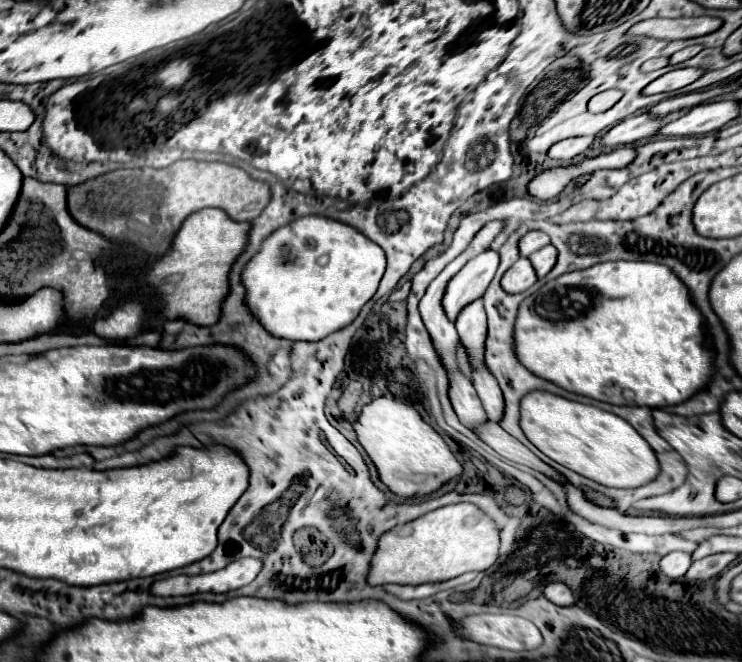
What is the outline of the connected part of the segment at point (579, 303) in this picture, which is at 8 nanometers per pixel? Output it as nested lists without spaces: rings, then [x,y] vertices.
[[[608,261],[546,281],[520,303],[514,351],[532,375],[610,405],[678,405],[706,387],[714,373],[714,351],[704,337],[704,317],[690,303],[688,289],[668,267],[648,261]]]

